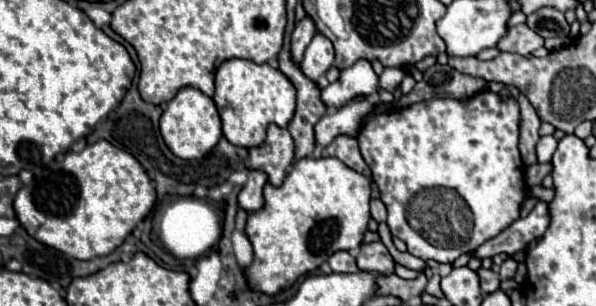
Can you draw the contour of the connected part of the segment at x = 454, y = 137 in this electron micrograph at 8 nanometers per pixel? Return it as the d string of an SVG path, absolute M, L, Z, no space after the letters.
M479 91L469 99L457 101L457 99L431 99L431 101L421 101L415 105L409 105L405 109L393 109L393 111L385 111L385 113L377 113L369 119L369 123L363 127L363 131L359 133L357 141L359 141L359 149L361 155L365 159L365 163L371 169L371 177L377 183L379 191L381 191L381 201L387 207L387 225L393 237L399 237L405 245L407 251L423 261L437 261L437 263L453 263L459 255L477 249L481 243L485 243L487 239L497 237L505 227L509 227L513 221L519 219L519 209L523 199L527 197L527 185L525 185L525 177L523 177L523 161L519 155L519 103L515 101L515 97L511 95L509 99L501 99L499 93L493 91Z

